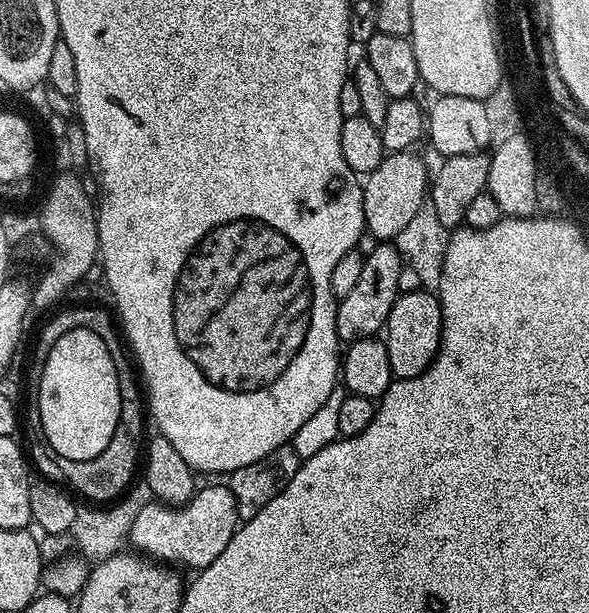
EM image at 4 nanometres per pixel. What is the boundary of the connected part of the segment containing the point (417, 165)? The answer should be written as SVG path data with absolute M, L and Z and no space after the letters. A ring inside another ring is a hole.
M412 150L385 155L375 170L367 173L362 187L364 224L377 241L388 242L408 226L424 208L430 186L430 172L424 160Z

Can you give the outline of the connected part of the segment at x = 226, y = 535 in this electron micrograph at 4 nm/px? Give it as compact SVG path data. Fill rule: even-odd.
M212 482L208 489L201 492L194 492L186 504L180 507L169 507L159 502L151 502L139 510L137 517L134 518L133 526L127 534L131 547L137 553L143 554L157 562L163 562L169 566L181 566L185 564L188 568L199 570L210 566L222 550L226 550L226 542L234 538L236 529L241 523L238 514L238 506L234 502L234 494L223 483Z

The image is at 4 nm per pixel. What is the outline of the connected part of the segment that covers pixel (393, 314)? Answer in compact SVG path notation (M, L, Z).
M401 291L388 315L388 323L382 329L382 339L390 354L390 370L398 380L421 376L436 359L442 334L442 310L440 298L435 291Z

